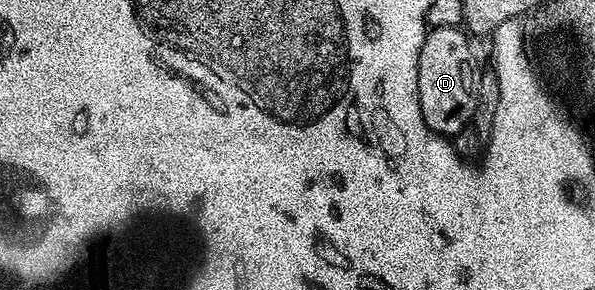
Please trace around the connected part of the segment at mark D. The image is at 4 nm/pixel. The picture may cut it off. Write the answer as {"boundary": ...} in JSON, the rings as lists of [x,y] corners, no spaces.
{"boundary":[[[433,26],[425,33],[422,52],[418,56],[418,100],[423,110],[424,122],[428,125],[429,130],[441,136],[460,135],[462,128],[471,123],[472,114],[476,110],[476,86],[474,85],[474,78],[472,82],[472,46],[468,41],[470,41],[469,35],[460,26]]]}

